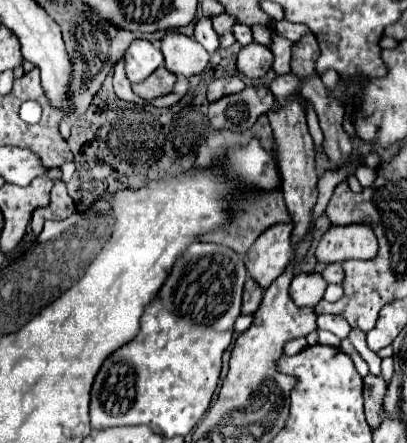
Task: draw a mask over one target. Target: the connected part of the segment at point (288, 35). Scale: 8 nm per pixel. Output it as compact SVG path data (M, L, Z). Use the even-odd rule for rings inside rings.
M273 19L273 25L267 25L267 27L271 29L271 33L273 33L273 29L277 29L277 33L281 33L281 37L285 37L289 41L299 41L307 33L305 25L295 25L295 23L289 23L285 19L281 19L281 21Z

